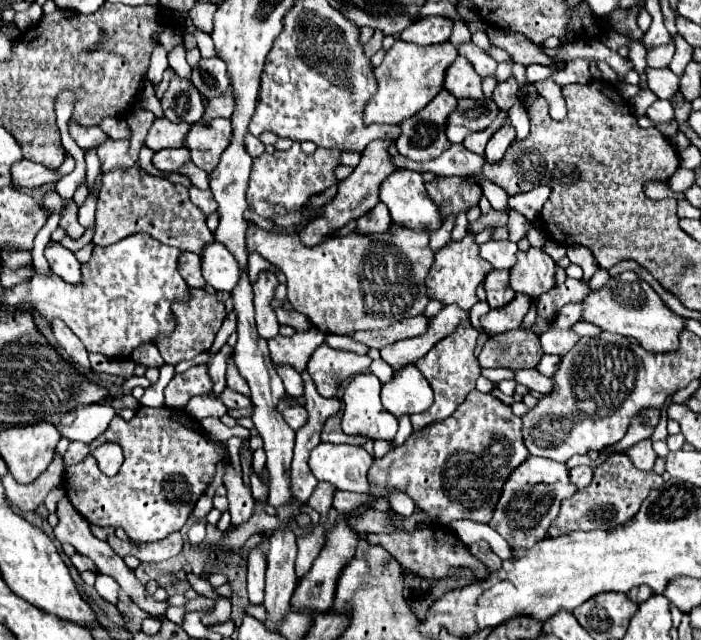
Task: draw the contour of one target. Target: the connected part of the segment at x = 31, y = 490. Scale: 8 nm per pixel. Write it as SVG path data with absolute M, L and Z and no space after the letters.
M54 454L54 458L49 465L49 469L40 475L33 483L29 485L21 485L17 483L9 473L1 479L3 487L5 487L5 495L7 499L19 507L21 511L35 511L53 487L59 487L61 479L64 477L63 458L58 454Z

